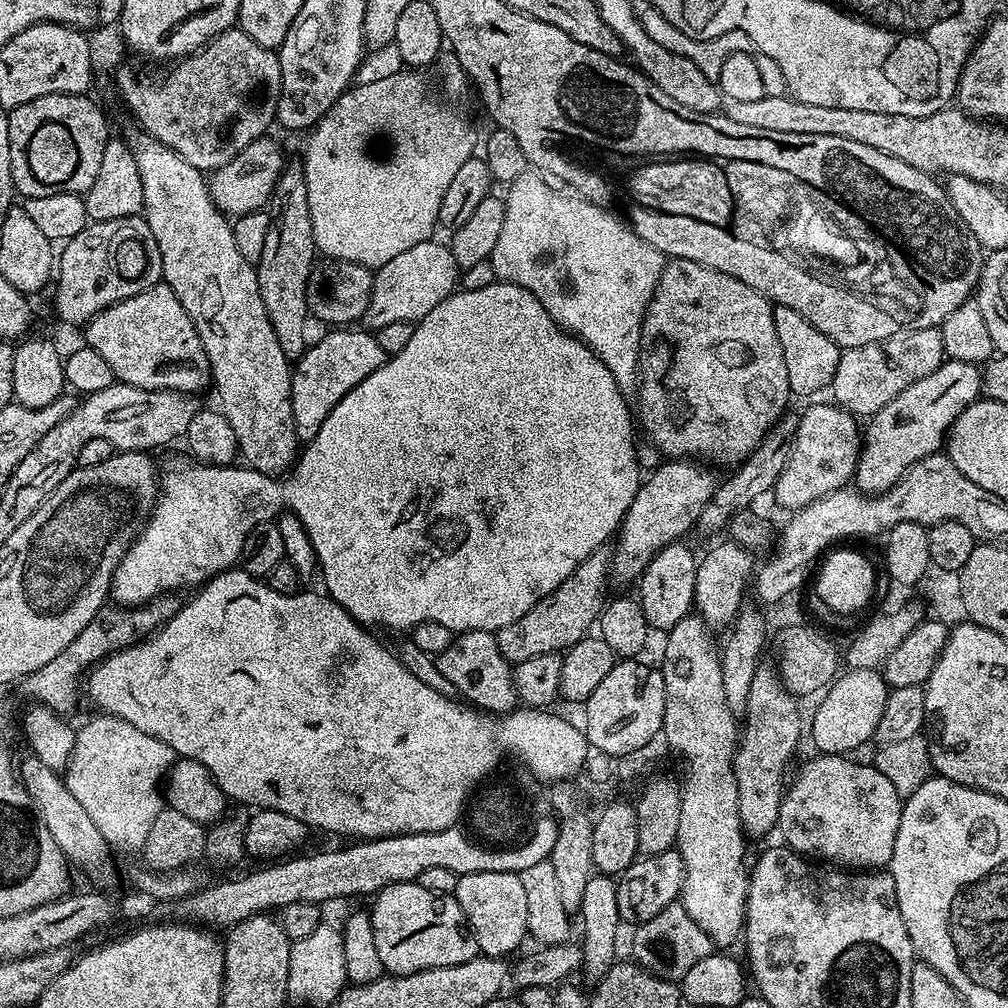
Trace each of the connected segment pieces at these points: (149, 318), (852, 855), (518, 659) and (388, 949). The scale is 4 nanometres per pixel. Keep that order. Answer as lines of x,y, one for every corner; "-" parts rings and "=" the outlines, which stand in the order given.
158,283
144,292
139,292
137,296
112,304
88,321
86,331
88,331
87,347
96,348
98,354
106,358
113,377
119,383
155,392
187,392
189,394
199,393
199,388
209,387
210,369
206,350
198,338
198,330
194,322
186,314
182,302
178,302
174,290
170,290
168,284
=
816,754
797,774
792,789
783,793
778,832
784,835
783,843
787,847
805,857
819,858
852,870
880,870
892,862
894,838
898,838
898,822
904,809
902,797
898,790
894,790
894,782
890,782
890,778
886,778
875,763
859,764
852,759
856,758
844,754
=
603,551
590,554
588,560
584,560
546,598
542,598
522,618
516,622
510,622
508,626
502,626
496,633
496,645
506,658
509,664
515,666
527,659
535,658
538,655
550,653
563,653
569,650
584,639
593,631
594,625
599,621
600,610
606,603
604,596
604,579
607,581
610,576
610,560
=
413,882
386,886
376,893
371,904
375,949
385,973
409,976
422,970
458,966
470,962
478,954
468,919
462,906
458,906
455,895
434,894
434,890
426,890

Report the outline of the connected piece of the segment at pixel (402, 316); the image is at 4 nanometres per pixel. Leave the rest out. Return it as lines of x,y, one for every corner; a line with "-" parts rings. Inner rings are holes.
435,239
418,242
418,246
410,246
403,254
390,258
381,268
375,269
372,278
372,293
368,308
362,320
369,329
375,330
386,326
386,322
418,322
438,302
451,296
458,288
458,269
447,243
436,244

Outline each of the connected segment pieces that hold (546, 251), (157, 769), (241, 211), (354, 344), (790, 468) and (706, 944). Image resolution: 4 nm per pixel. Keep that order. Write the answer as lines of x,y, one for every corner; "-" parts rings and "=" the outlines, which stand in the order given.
525,174
517,177
507,185
508,196
503,197
504,202
504,221
502,222
502,234
498,234
498,242
494,242
494,250
491,254
491,262
496,271
497,281
505,284
517,284
534,294
538,302
546,311
556,319
557,324
566,332
572,333
584,345
593,352
594,355
614,374
614,382
618,382
621,392
628,394
637,387
638,373
642,368
642,349
640,347
640,325
644,323
644,312
648,309
648,303
652,300
652,291
656,288
656,283
660,280
660,271
664,269
665,257
659,250
652,248
638,234
632,231
631,227
622,219
619,220
612,212
607,212
599,203
591,204
583,195
569,194
567,191
555,192
549,181
543,175
=
102,714
78,728
73,752
64,771
65,784
74,798
85,807
106,838
109,847
139,851
148,831
164,807
164,796
159,782
165,779
175,763
173,748
154,738
130,722
117,716
=
250,141
233,160
226,161
213,176
207,177
206,183
212,201
229,218
261,211
271,201
276,180
285,163
286,157
280,153
280,148
274,141
=
340,326
328,330
321,340
316,340
305,347
299,360
292,369
292,409
294,410
294,430
296,439
307,442
315,438
318,430
322,430
322,422
374,370
384,365
386,353
378,346
375,335
371,331
359,332
356,326
=
835,402
828,404
812,404
804,413
799,413
797,430
791,438
788,457
781,476
777,479
774,497
787,510
799,510
806,507
811,500
817,500
826,495
826,490
834,491
843,488
855,477
854,446
862,446
862,428
857,417
=
679,902
666,906
658,914
654,914
654,918
643,921
637,928
640,929
632,936
631,959
663,980
679,982
683,980
686,970
690,970
690,966
713,955
712,940
702,930
702,926
698,926
698,922
694,922
690,914
686,914
684,905

